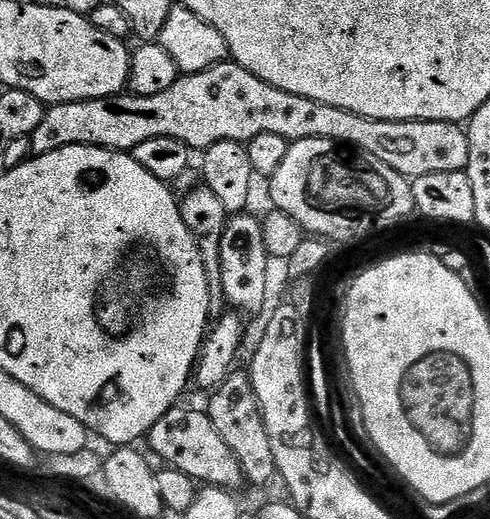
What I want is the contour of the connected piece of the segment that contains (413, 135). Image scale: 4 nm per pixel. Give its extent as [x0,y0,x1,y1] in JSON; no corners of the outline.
[30,60,470,180]

